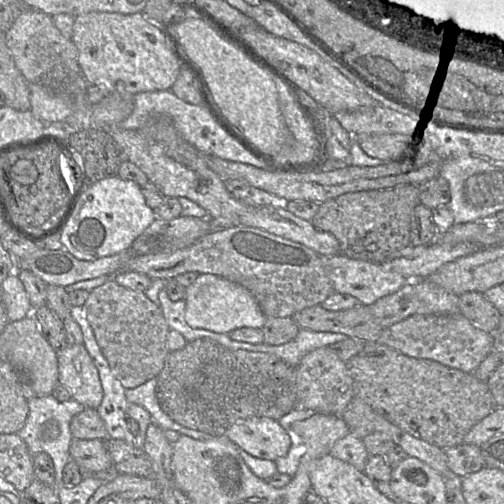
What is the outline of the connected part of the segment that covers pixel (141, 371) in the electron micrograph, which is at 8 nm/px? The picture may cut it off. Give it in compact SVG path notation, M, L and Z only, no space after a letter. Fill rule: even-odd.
M111 278L89 293L84 307L103 355L125 389L137 388L159 376L170 353L167 348L170 327L161 308L144 292L120 286Z

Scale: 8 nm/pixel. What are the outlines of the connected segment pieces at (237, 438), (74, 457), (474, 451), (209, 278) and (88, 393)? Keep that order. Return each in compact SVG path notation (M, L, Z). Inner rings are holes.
M250 417L232 424L224 433L235 445L249 455L275 461L285 456L291 439L276 421L265 417Z
M73 439L70 444L70 461L74 461L85 475L113 467L112 459L105 448L104 440Z
M461 444L445 450L450 473L466 477L486 467L480 446Z
M199 274L186 288L185 320L192 328L227 334L238 328L261 329L267 317L254 296L242 285L213 274Z
M67 344L56 351L59 384L67 388L72 399L86 409L97 409L103 400L98 370L85 346Z

